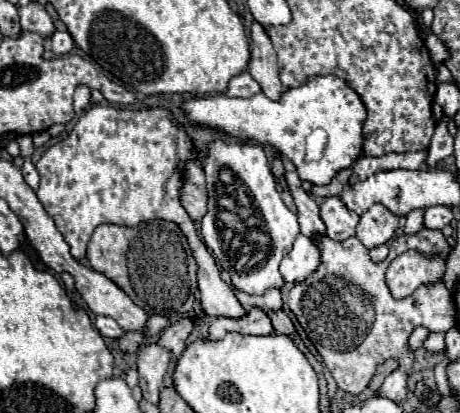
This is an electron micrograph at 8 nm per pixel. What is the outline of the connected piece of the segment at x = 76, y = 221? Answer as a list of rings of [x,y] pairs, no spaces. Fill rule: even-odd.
[[[91,105],[77,121],[73,131],[59,143],[51,145],[41,159],[35,163],[41,185],[37,189],[37,197],[43,203],[45,211],[55,219],[57,229],[65,237],[65,241],[71,247],[73,259],[83,259],[87,243],[91,239],[91,233],[97,225],[109,223],[109,225],[123,225],[123,227],[135,227],[143,221],[151,219],[165,219],[173,221],[181,227],[183,235],[187,237],[187,243],[193,251],[193,257],[197,261],[197,285],[201,291],[201,307],[209,317],[241,317],[245,315],[245,309],[229,289],[229,285],[221,279],[221,271],[211,255],[211,251],[205,247],[201,237],[195,231],[193,221],[189,219],[187,211],[181,205],[181,189],[185,185],[185,163],[199,159],[199,153],[195,151],[193,139],[187,135],[187,131],[173,121],[171,113],[165,107],[151,107],[151,109],[115,109],[109,105]]]

